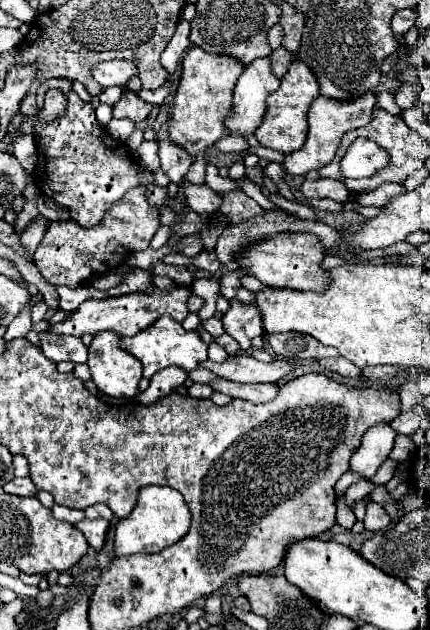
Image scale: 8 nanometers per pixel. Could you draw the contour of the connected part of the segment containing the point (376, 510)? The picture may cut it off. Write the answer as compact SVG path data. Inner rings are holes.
M368 503L366 507L366 517L364 517L364 527L368 531L380 531L386 529L390 525L390 515L386 513L386 509L380 503Z

